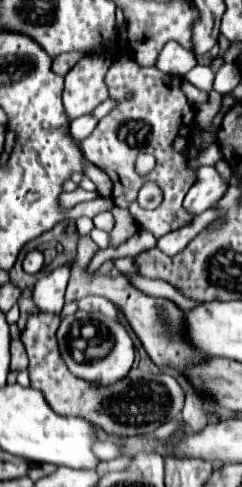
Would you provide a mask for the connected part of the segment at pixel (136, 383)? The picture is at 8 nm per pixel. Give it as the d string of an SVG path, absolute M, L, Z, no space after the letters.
M34 312L28 316L26 328L22 332L22 342L26 354L30 358L30 386L44 392L50 408L60 416L80 416L96 426L102 426L110 434L134 436L134 434L150 434L158 426L172 418L178 418L184 406L184 390L180 384L168 374L150 374L132 368L130 374L112 384L112 386L92 386L64 366L64 360L58 350L56 330L60 326L60 316L50 312Z

